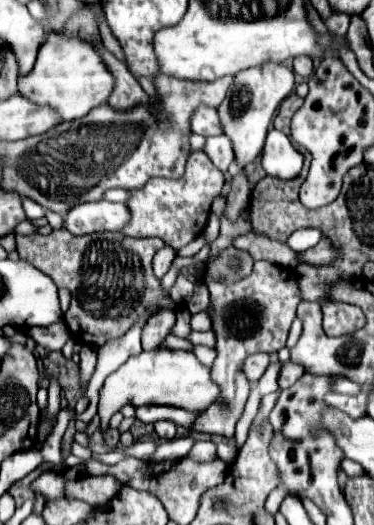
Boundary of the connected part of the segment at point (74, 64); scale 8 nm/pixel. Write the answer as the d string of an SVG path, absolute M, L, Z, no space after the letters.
M51 32L39 48L33 70L19 76L17 90L23 98L31 98L31 102L37 102L39 106L51 106L57 110L61 120L73 120L107 102L113 90L113 76L107 72L101 56L87 42Z

